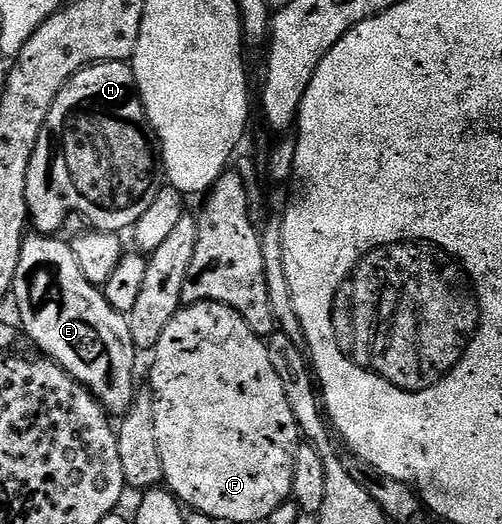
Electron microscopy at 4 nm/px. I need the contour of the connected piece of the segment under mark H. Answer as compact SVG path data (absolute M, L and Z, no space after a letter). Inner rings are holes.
M106 60L103 64L82 68L63 87L61 94L57 94L57 102L53 102L53 110L49 110L49 118L37 138L25 182L28 201L35 205L52 200L59 208L87 216L92 229L123 234L126 228L127 231L134 229L164 185L161 145L145 114L130 63Z

